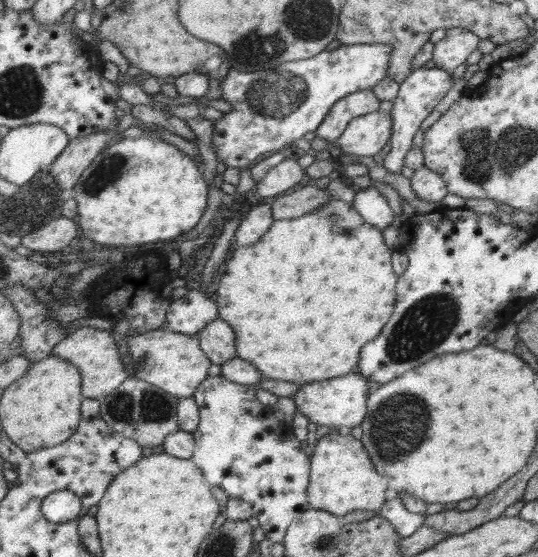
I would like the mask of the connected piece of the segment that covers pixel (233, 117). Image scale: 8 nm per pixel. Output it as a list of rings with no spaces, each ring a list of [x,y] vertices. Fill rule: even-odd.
[[[392,43],[340,45],[333,50],[324,49],[309,59],[293,60],[279,64],[267,73],[239,72],[231,66],[228,77],[219,81],[221,98],[230,102],[232,110],[224,112],[223,119],[214,121],[212,143],[216,160],[223,161],[226,167],[244,168],[250,162],[256,162],[261,154],[277,152],[285,146],[292,146],[295,140],[315,131],[330,108],[351,92],[372,89],[380,80],[387,78],[392,56]]]

